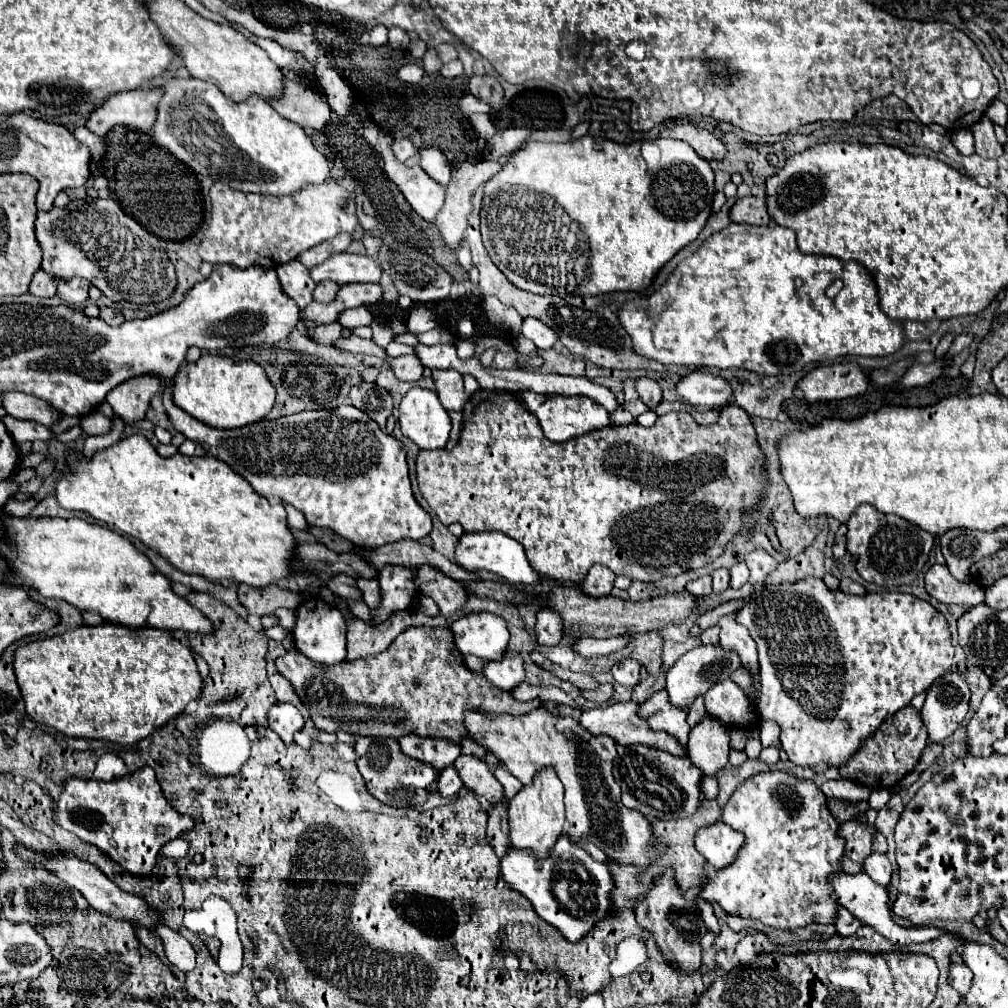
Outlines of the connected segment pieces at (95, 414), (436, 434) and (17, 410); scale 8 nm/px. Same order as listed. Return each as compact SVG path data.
M93 410L81 418L80 426L84 434L95 436L108 433L112 423L110 417L104 416L98 410Z
M412 387L400 403L400 429L420 449L442 449L448 441L452 419L434 391Z
M4 393L2 405L4 405L6 413L16 419L38 421L48 427L52 427L60 419L60 415L56 411L52 411L52 407L48 403L40 401L38 397L28 395L28 393Z

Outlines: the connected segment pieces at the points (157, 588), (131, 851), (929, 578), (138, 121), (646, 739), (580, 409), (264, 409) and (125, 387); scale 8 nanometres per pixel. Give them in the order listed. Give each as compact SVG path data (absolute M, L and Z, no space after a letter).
M8 517L4 521L6 525L6 543L14 543L18 549L16 561L10 561L10 583L36 589L44 597L60 597L68 603L76 605L82 611L98 611L106 621L114 621L120 625L126 625L128 629L140 629L140 627L154 627L164 631L184 631L184 633L200 633L208 635L214 631L212 623L204 613L200 613L196 607L192 607L186 599L174 593L172 581L166 579L152 561L138 551L130 541L126 541L122 535L100 527L86 523L82 519L18 519Z
M142 767L112 781L66 779L52 809L56 825L96 845L104 855L122 865L124 871L140 877L152 873L162 845L194 829L194 819L190 815L180 815L166 801L152 767Z
M932 565L926 573L926 591L936 597L940 603L946 603L946 605L966 605L966 607L974 607L974 605L980 605L984 603L984 589L976 583L962 583L958 579L954 579L948 571L946 565Z
M160 87L116 93L90 115L86 127L96 135L106 135L118 123L148 131L156 121L156 107L162 95Z
M626 701L626 703L614 703L614 705L608 705L608 707L596 707L596 709L586 709L582 711L578 723L588 729L592 735L610 735L618 745L634 745L634 743L642 743L642 745L650 745L650 747L656 747L656 749L664 749L672 755L678 755L678 757L686 757L686 749L674 739L670 737L668 733L660 733L660 731L652 731L648 729L648 723L644 723L640 717L638 717L638 703L634 701Z
M520 391L520 393L514 393L518 397L518 401L524 401L524 407L536 415L542 431L544 431L544 437L554 441L554 443L562 443L562 441L568 441L568 439L574 439L574 437L580 437L588 431L594 431L594 429L602 429L606 425L610 425L610 419L608 419L608 411L592 401L590 397L584 397L584 395L572 395L572 397L564 397L564 395L540 395L540 393L534 393L534 391Z
M202 355L196 363L184 363L180 367L172 383L172 395L178 407L192 417L200 417L202 423L234 429L264 419L274 407L276 389L266 371L252 359L236 361L220 355Z
M152 375L134 377L112 389L106 401L110 403L116 417L120 417L126 425L132 425L146 417L150 399L154 393L160 391L160 385L162 381L158 381L158 377Z

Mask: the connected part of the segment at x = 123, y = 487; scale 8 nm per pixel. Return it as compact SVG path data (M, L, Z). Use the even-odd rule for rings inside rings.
M144 435L126 437L96 453L90 461L76 453L68 455L68 471L58 481L56 499L64 509L84 511L96 521L114 525L122 533L140 539L146 547L156 549L180 571L200 575L212 583L234 581L252 587L268 587L280 579L302 573L294 565L298 543L288 527L282 503L270 503L258 495L244 477L216 457L186 457L176 453L164 459Z

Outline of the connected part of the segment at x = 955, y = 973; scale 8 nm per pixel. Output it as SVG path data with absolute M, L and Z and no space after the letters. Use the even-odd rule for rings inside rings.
M954 963L954 965L950 965L948 981L960 995L966 995L970 989L970 983L972 983L972 971L964 963L960 963L960 965Z

